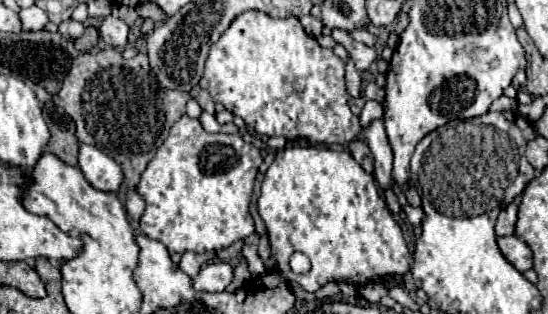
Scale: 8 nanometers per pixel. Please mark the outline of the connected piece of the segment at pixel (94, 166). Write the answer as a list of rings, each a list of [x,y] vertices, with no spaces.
[[[80,144],[78,166],[84,178],[90,182],[90,186],[102,192],[118,190],[118,186],[124,180],[120,166],[112,158],[108,158],[104,152],[88,144]]]

